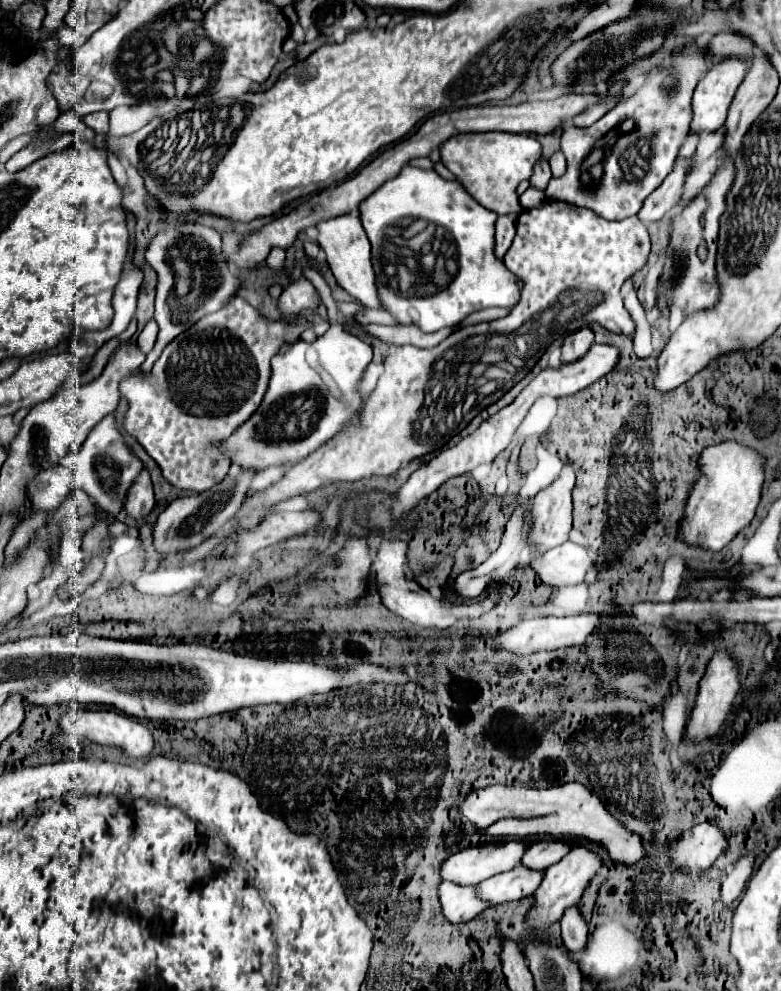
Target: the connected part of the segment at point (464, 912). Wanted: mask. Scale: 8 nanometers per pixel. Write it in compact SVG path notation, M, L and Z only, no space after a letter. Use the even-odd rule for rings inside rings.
M443 881L439 885L437 899L441 905L441 913L449 923L471 921L485 909L483 901L477 901L473 887L457 887L449 881Z

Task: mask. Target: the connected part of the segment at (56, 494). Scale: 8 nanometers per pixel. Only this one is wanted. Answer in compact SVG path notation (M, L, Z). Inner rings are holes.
M55 467L39 473L35 485L31 485L31 501L35 507L53 511L57 505L63 505L71 495L71 473L65 467Z

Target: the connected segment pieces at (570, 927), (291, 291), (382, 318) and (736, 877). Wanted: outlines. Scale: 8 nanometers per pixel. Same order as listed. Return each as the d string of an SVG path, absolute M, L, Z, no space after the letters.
M577 907L567 909L561 919L561 939L567 951L581 951L587 945L587 923L583 921Z
M291 279L291 283L285 287L283 295L279 297L279 309L281 315L289 315L289 313L297 313L305 307L317 307L319 297L315 287L311 285L311 281L307 279Z
M364 308L356 316L355 320L361 324L378 323L382 325L395 325L391 314L385 310Z
M745 855L745 857L741 857L741 859L733 865L733 869L727 873L725 881L721 883L721 901L723 901L725 905L733 903L733 901L743 893L745 883L747 883L747 879L751 877L753 861L755 861L753 855Z

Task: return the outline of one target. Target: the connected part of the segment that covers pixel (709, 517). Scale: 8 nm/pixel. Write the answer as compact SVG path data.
M723 441L705 447L697 459L699 475L687 495L683 519L677 527L677 539L709 553L719 553L725 549L755 517L765 481L765 465L765 455L739 441Z

